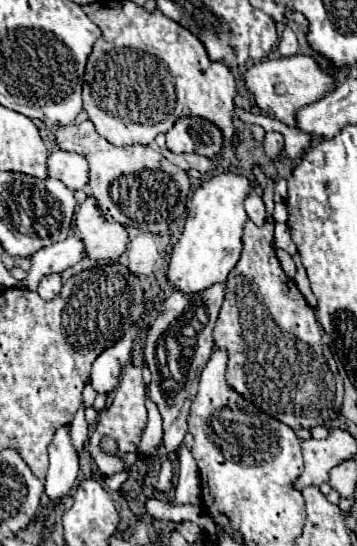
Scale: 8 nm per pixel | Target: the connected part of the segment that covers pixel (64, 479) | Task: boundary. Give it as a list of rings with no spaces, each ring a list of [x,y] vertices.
[[[68,427],[56,431],[54,441],[48,447],[48,453],[50,453],[50,467],[46,473],[46,495],[50,501],[48,505],[56,507],[60,499],[70,493],[78,475],[78,453],[72,447]]]

